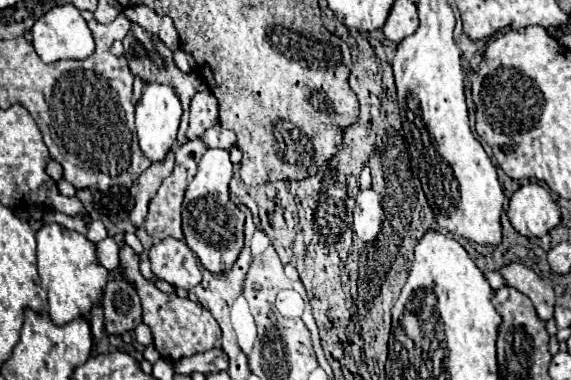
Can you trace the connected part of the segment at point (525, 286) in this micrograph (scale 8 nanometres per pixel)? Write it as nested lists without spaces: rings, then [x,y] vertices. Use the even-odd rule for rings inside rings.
[[[508,263],[502,269],[502,277],[506,285],[518,289],[536,307],[536,313],[542,321],[548,321],[554,317],[554,289],[548,281],[540,279],[532,269],[520,265],[520,263]]]

